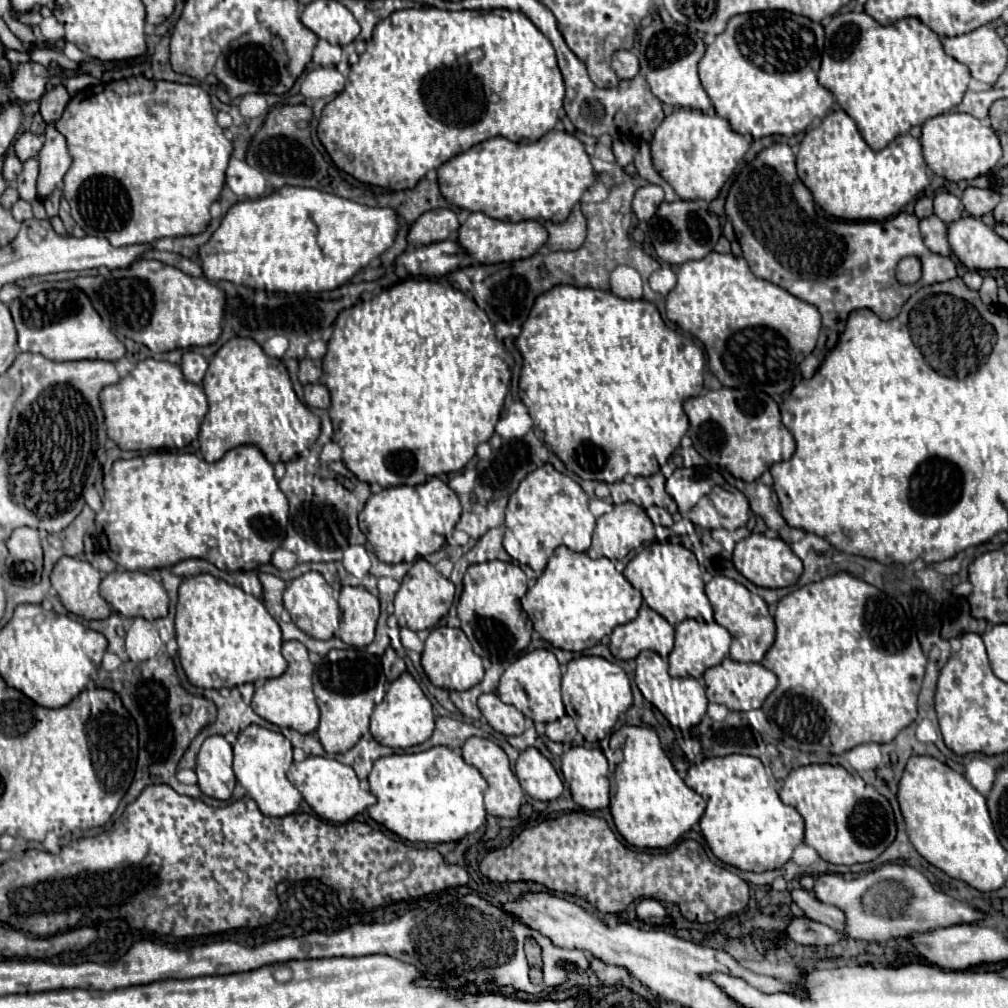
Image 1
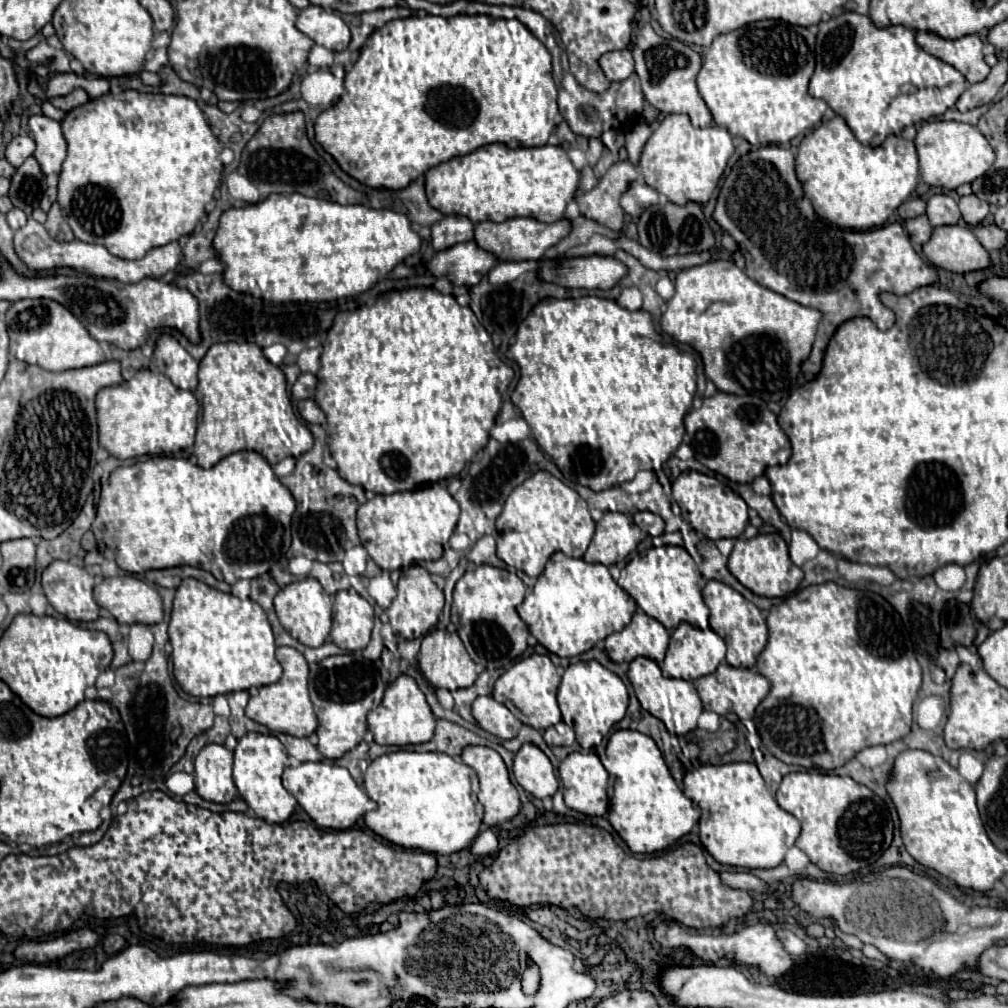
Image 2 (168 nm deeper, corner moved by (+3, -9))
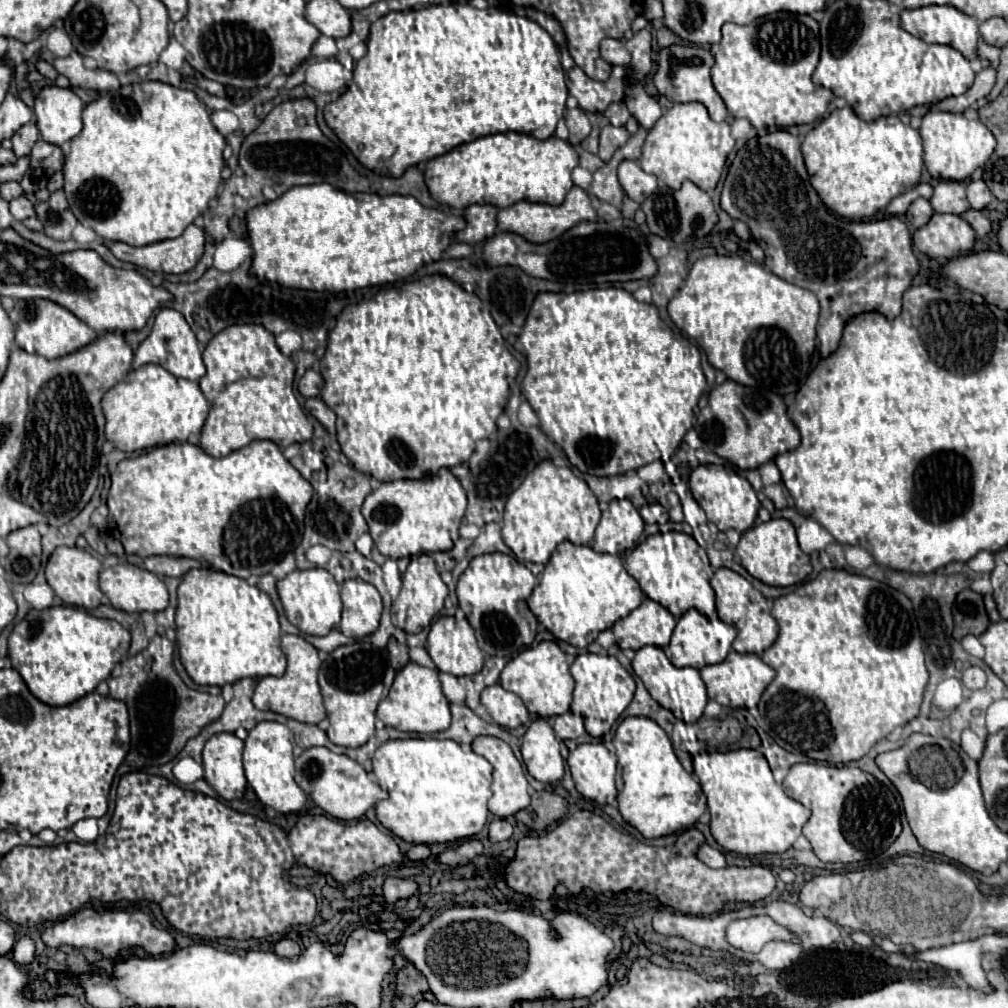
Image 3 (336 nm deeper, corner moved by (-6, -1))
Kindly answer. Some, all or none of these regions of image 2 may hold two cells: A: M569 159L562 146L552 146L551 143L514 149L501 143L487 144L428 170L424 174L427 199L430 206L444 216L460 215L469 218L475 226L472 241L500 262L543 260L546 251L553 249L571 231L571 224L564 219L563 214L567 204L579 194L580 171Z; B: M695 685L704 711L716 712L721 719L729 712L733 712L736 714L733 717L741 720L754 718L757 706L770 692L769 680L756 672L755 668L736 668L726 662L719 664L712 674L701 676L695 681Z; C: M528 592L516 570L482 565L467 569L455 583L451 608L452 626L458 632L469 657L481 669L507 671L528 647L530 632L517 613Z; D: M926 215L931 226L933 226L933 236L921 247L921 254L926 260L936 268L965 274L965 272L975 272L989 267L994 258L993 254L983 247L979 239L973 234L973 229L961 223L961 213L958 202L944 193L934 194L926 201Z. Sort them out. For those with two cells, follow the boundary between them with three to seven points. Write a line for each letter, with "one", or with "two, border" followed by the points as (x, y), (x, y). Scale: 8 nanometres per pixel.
A: two, border (563, 219), (547, 223), (533, 217), (517, 216), (500, 222), (478, 221), (474, 225)
B: one
C: one
D: two, border (960, 223), (938, 225), (933, 228)

